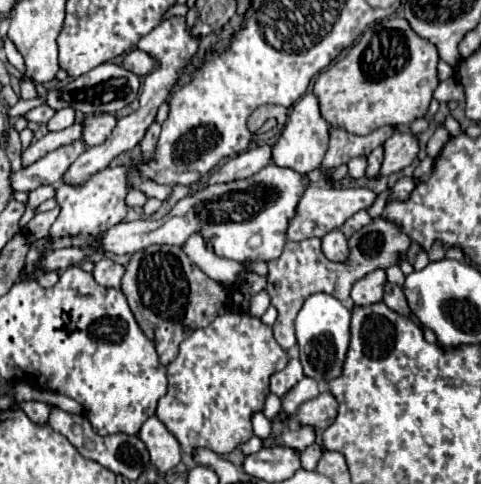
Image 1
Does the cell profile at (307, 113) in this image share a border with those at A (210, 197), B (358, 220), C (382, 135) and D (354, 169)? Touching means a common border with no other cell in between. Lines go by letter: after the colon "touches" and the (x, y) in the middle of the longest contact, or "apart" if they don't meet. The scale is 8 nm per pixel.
A: touches (288, 168)
B: apart
C: touches (327, 147)
D: apart

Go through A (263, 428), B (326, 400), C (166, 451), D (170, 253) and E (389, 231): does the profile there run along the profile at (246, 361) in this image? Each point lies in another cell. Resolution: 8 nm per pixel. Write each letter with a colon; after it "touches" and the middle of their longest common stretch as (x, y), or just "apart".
A: touches (251, 421)
B: apart
C: touches (170, 432)
D: touches (191, 333)
E: touches (277, 341)

